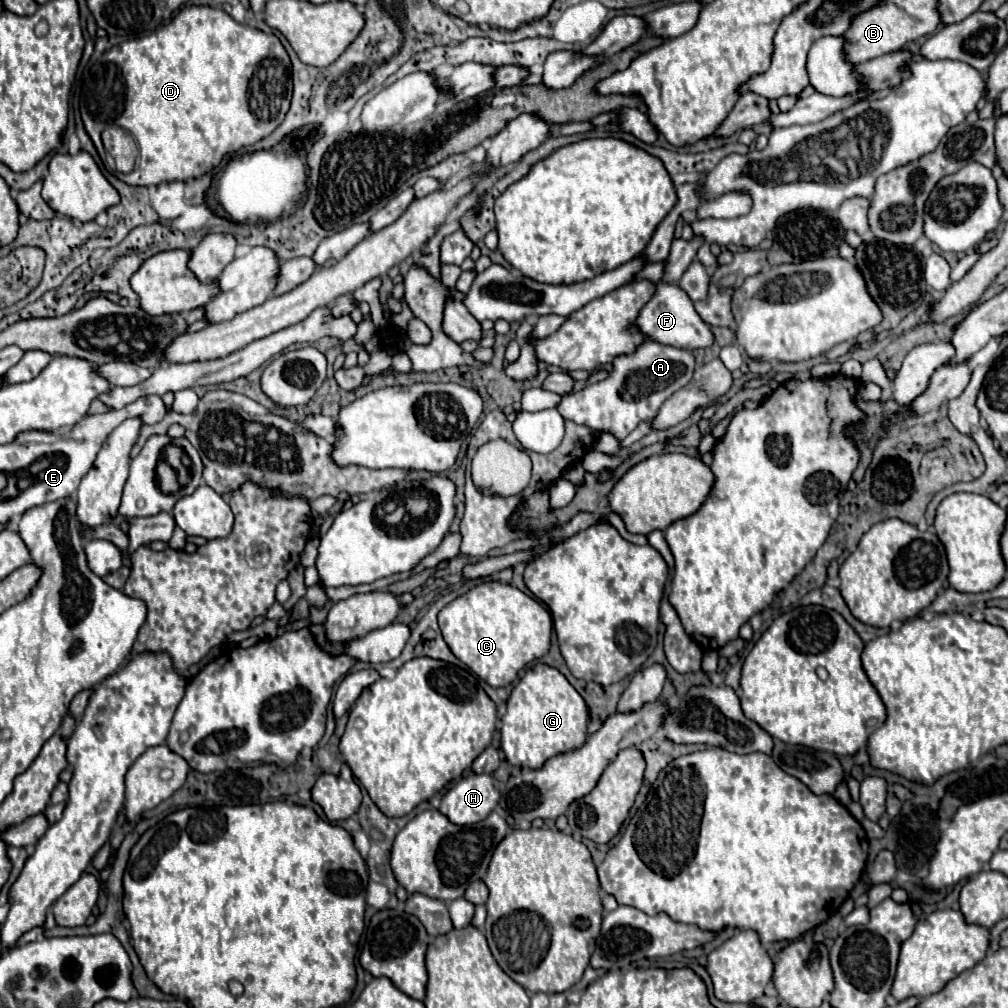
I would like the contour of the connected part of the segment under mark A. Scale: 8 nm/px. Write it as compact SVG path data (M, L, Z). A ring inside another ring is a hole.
M642 342L636 346L632 354L622 354L612 360L612 370L608 376L572 396L564 396L562 402L558 404L558 412L562 414L564 420L572 420L576 424L588 426L594 432L608 432L616 436L618 440L626 438L640 422L650 420L656 416L660 404L670 398L676 390L680 390L688 380L692 378L694 372L694 356L690 350L682 348L672 348L672 346L662 346L662 344L652 344L652 342ZM628 374L638 376L638 392L642 396L634 396L634 400L622 400L620 390L624 386L624 380Z

